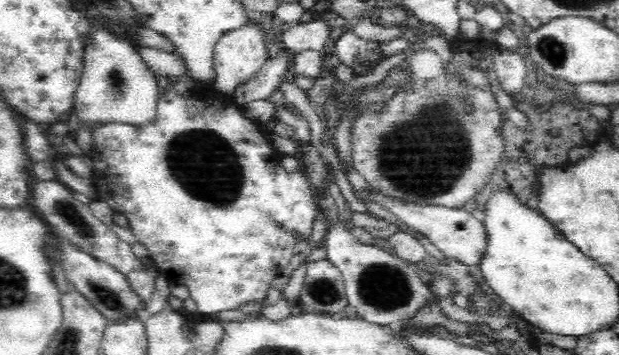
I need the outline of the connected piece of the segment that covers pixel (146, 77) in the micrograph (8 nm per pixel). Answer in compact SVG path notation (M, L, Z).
M94 25L94 35L86 45L83 71L76 92L76 109L82 123L88 127L102 127L108 123L142 127L157 119L157 103L161 97L158 81L149 65L137 53L137 45L130 39L112 34L106 27Z

